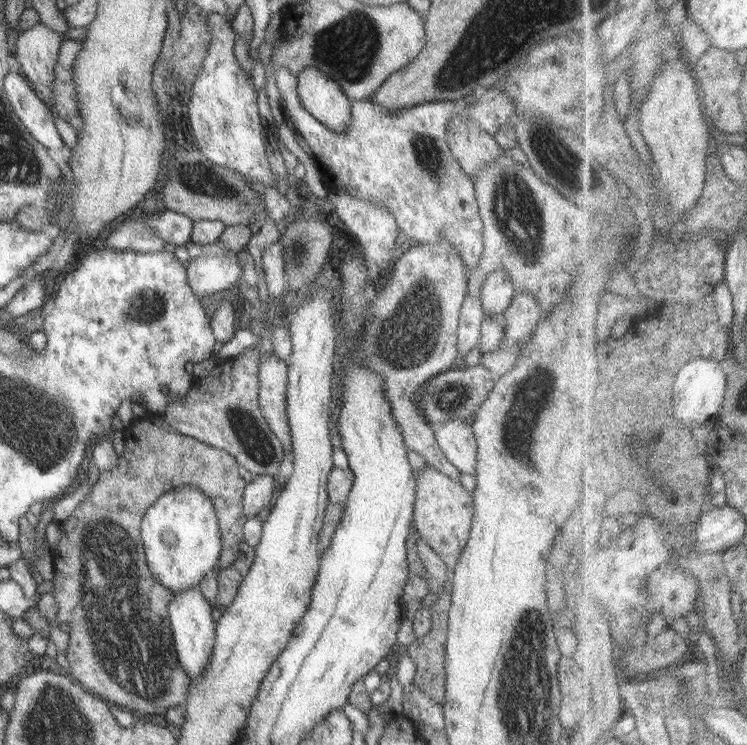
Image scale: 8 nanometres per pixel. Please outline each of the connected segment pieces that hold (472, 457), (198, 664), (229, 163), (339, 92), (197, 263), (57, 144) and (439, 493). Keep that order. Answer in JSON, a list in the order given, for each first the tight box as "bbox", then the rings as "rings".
[{"bbox":[434,419,477,475],"rings":[[[450,419],[435,426],[434,433],[437,445],[459,472],[475,475],[477,444],[471,421]]]},{"bbox":[168,586,216,683],"rings":[[[193,586],[184,592],[176,592],[169,602],[168,612],[173,632],[175,651],[192,683],[201,678],[201,674],[211,661],[214,641],[216,638],[215,621],[212,619],[213,607],[206,601],[199,586]]]},{"bbox":[188,12,276,186],"rings":[[[213,12],[208,14],[206,24],[211,28],[212,38],[208,54],[192,84],[188,105],[188,122],[196,138],[196,148],[216,166],[234,170],[248,182],[260,182],[272,186],[276,176],[270,171],[266,147],[262,140],[262,123],[258,115],[256,91],[253,80],[236,61],[233,53],[236,33],[228,22]]]},{"bbox":[296,66,354,132],"rings":[[[307,66],[296,78],[301,103],[318,122],[332,132],[349,128],[354,103],[337,82],[313,66]]]},{"bbox":[187,250,248,297],"rings":[[[246,250],[227,255],[207,255],[188,261],[187,282],[199,297],[234,288],[243,277],[240,259],[248,256]]]},{"bbox":[3,70,72,178],"rings":[[[10,70],[6,73],[3,80],[3,87],[14,112],[19,116],[19,119],[24,123],[29,133],[48,149],[49,155],[61,168],[63,176],[72,178],[71,168],[67,164],[69,158],[71,158],[71,148],[62,141],[56,125],[54,125],[54,114],[50,110],[48,103],[38,97],[38,92],[32,90],[32,85],[26,81],[24,76],[18,73],[18,70]]]},{"bbox":[412,465,476,570],"rings":[[[426,465],[415,472],[416,500],[413,509],[412,528],[416,528],[438,556],[452,570],[458,562],[469,539],[472,521],[476,518],[473,493],[460,482],[442,474],[436,468]]]}]

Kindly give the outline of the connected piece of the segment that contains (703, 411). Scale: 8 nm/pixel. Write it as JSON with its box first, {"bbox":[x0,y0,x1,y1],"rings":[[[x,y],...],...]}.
{"bbox":[676,358,730,424],"rings":[[[700,358],[690,362],[678,378],[676,384],[676,412],[678,418],[684,424],[692,424],[692,420],[696,422],[709,422],[718,418],[725,407],[727,399],[730,376],[724,372],[723,362],[716,360],[708,360],[708,358]]]}

